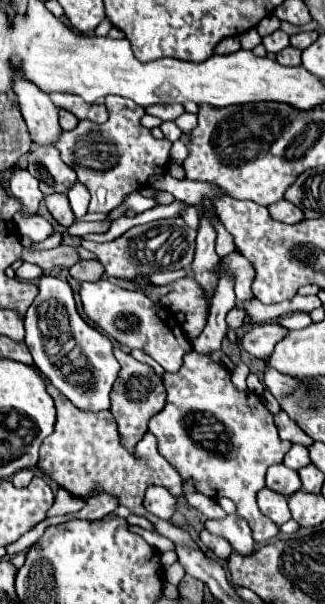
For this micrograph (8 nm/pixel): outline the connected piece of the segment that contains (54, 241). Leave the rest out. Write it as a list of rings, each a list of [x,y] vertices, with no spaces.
[[[55,232],[45,241],[39,243],[33,243],[33,246],[31,246],[31,248],[34,250],[52,249],[61,245],[62,240],[63,240],[63,234],[60,232]]]

